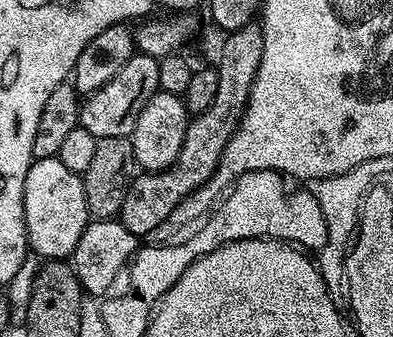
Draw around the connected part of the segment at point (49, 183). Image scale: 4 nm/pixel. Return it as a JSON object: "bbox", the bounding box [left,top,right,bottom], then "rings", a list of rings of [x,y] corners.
{"bbox":[24,157,91,261],"rings":[[[57,157],[34,159],[24,181],[24,221],[29,250],[46,261],[69,260],[91,219],[81,174],[65,167]]]}

